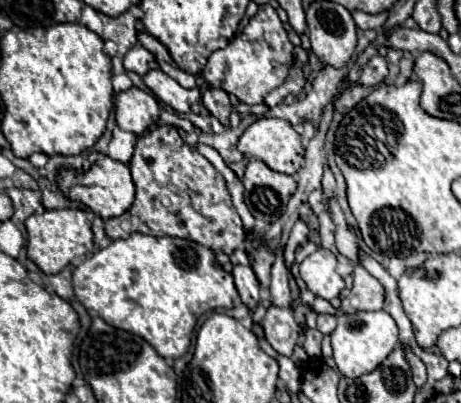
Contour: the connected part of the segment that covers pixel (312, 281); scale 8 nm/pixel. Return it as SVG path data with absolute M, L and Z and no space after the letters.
M318 248L314 254L304 258L300 264L300 276L308 290L326 300L340 296L344 290L344 278L338 274L336 256L326 248Z

